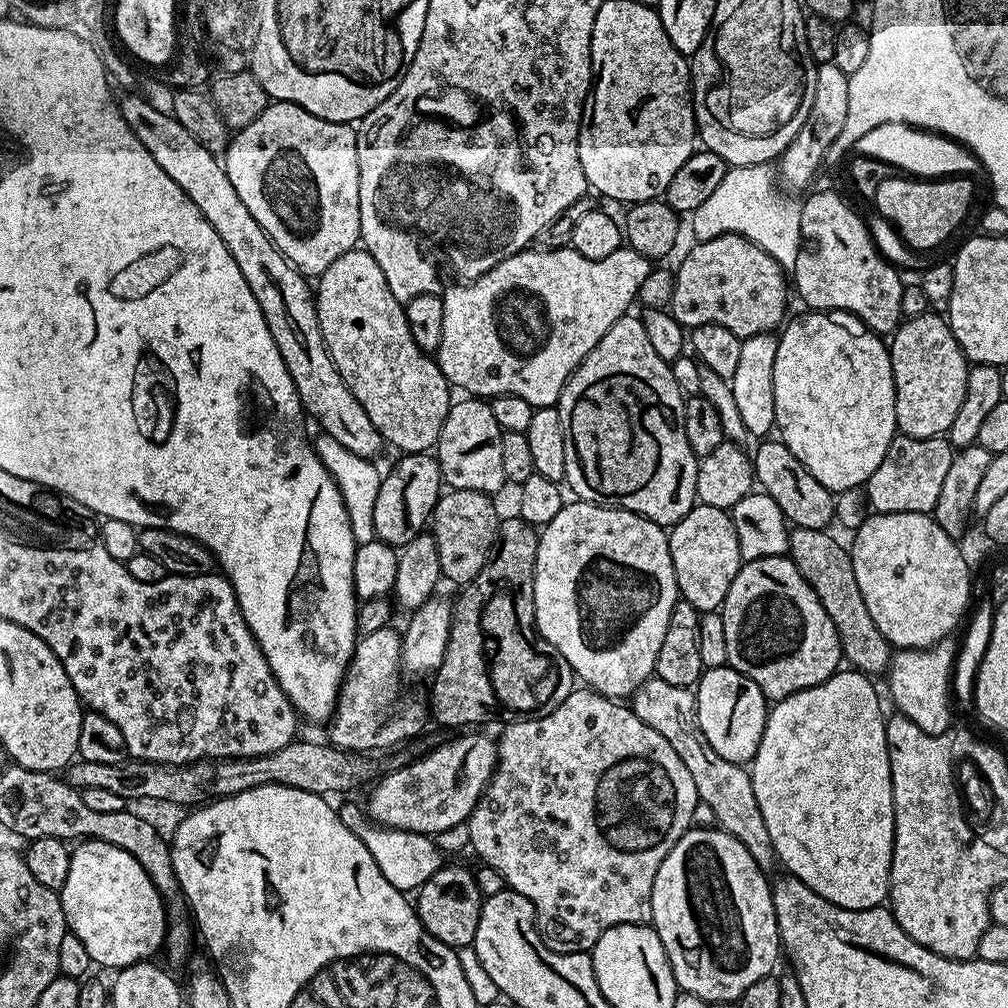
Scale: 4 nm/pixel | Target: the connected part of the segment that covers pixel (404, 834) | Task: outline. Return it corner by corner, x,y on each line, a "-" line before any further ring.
354,802
338,804
336,809
342,824
366,846
382,871
383,877
395,889
403,892
417,891
444,866
444,860
442,860
444,854
427,833
379,825
368,816
367,811
361,805
359,807

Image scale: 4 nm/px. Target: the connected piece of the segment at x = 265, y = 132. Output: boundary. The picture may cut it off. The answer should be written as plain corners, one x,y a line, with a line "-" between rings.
272,102
250,126
239,129
229,139
228,149
222,154
230,186
238,190
238,198
254,214
254,222
262,226
279,252
305,277
320,277
334,258
342,258
360,240
356,134
352,124
323,120
297,104

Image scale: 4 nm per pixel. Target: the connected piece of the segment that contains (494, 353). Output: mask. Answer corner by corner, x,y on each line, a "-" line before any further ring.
529,246
498,262
477,280
460,282
457,288
443,293
442,342
434,359
449,385
461,388
461,393
476,398
517,396
526,398
533,409
553,407
572,371
602,342
606,330
631,309
628,307
653,269
653,261
627,246
601,260
582,258
570,246

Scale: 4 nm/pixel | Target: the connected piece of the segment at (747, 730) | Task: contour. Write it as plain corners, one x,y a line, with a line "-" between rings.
727,666
705,668
694,691
698,726
702,734
706,734
706,742
710,742
710,746
714,746
714,750
718,750
726,762
751,765
752,759
756,757
758,742
762,742
762,730
766,726
770,707
758,682

